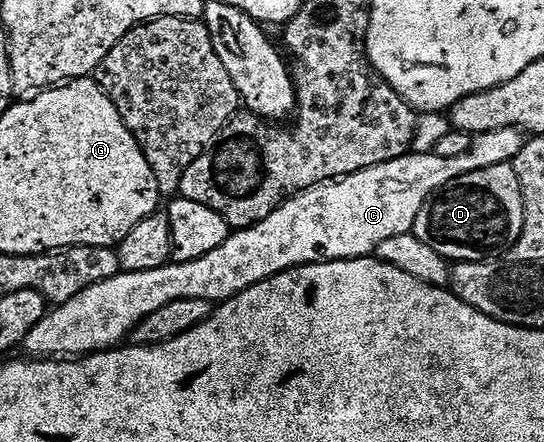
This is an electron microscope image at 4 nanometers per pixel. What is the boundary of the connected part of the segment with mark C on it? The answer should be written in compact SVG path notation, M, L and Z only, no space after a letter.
M519 129L490 131L479 134L473 140L470 151L466 151L466 155L454 155L454 159L446 159L435 152L413 151L390 163L366 167L362 171L351 173L348 177L329 181L326 185L316 185L297 197L289 197L269 217L256 225L251 225L249 229L235 230L228 236L226 243L218 247L218 251L210 251L210 255L202 255L202 259L176 261L154 271L122 271L114 275L114 279L106 279L102 283L94 283L94 287L86 287L82 295L74 295L74 299L45 313L38 327L34 327L30 335L26 335L22 346L23 352L28 352L25 354L36 359L52 359L57 355L103 353L106 349L119 346L127 333L129 336L136 326L141 325L150 315L154 315L154 311L166 307L166 303L174 303L174 299L206 299L213 303L223 303L231 297L237 297L242 291L299 265L319 261L349 261L355 257L375 254L377 247L385 239L394 239L394 235L412 232L418 219L418 211L422 211L422 207L436 194L436 190L446 187L446 183L470 171L511 163L518 155L518 151L522 151L525 142L525 134Z

